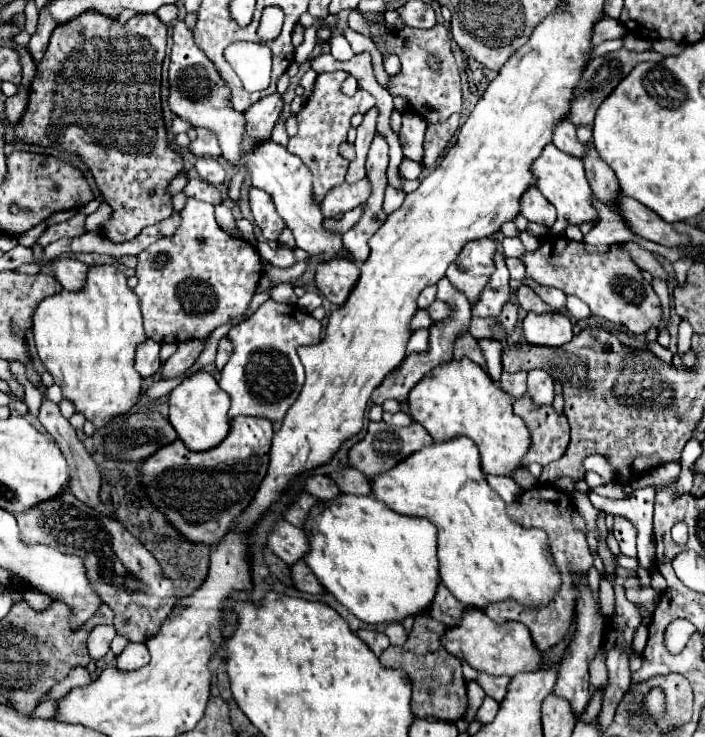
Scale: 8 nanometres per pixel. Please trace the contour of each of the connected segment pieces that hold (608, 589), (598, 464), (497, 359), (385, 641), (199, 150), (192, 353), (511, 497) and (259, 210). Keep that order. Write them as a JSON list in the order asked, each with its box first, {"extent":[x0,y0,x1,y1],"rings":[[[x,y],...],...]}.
[{"extent":[599,577,615,623],"rings":[[[606,577],[600,579],[599,601],[601,612],[603,613],[605,622],[607,623],[609,617],[615,613],[615,596],[613,586]]]},{"extent":[585,455,617,483],"rings":[[[591,455],[585,459],[585,469],[595,471],[605,483],[611,483],[617,479],[617,469],[613,467],[613,463],[605,457],[605,455]]]},{"extent":[477,339,501,381],"rings":[[[479,339],[477,341],[483,355],[485,355],[485,361],[487,361],[487,373],[499,381],[501,377],[501,343],[495,341],[495,339]]]},{"extent":[355,629,389,655],"rings":[[[359,629],[355,633],[361,637],[361,641],[365,641],[371,647],[371,651],[375,655],[381,655],[389,647],[389,637],[385,633],[381,633],[381,631],[375,631],[375,629]]]},{"extent":[189,129,221,157],"rings":[[[197,129],[197,139],[189,143],[189,151],[197,157],[209,155],[209,157],[219,157],[221,149],[217,145],[217,137],[209,133],[207,129]]]},{"extent":[161,339,203,379],"rings":[[[195,339],[195,341],[185,341],[179,343],[179,349],[161,365],[161,379],[175,379],[179,375],[183,375],[199,357],[203,349],[203,341]]]},{"extent":[487,475,523,503],"rings":[[[487,475],[487,483],[489,483],[489,487],[491,487],[495,493],[499,493],[499,497],[501,497],[505,503],[515,501],[515,499],[523,493],[523,489],[521,489],[511,477]]]},{"extent":[249,187,285,241],"rings":[[[251,187],[249,189],[249,205],[251,205],[251,211],[253,211],[255,223],[259,225],[265,239],[277,241],[277,237],[279,237],[279,233],[285,225],[283,225],[283,219],[279,217],[279,213],[275,209],[275,203],[271,201],[271,195],[263,193],[261,189]]]}]

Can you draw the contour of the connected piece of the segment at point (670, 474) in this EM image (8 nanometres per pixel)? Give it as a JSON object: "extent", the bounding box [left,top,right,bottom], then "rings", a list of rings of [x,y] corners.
{"extent":[635,461,681,489],"rings":[[[669,461],[669,463],[661,465],[661,467],[657,467],[657,469],[655,469],[653,473],[649,473],[647,477],[637,479],[637,481],[635,481],[635,485],[637,485],[637,487],[651,485],[651,487],[655,487],[655,489],[657,489],[659,485],[663,485],[663,483],[667,483],[667,481],[671,481],[671,479],[679,477],[679,471],[681,471],[679,461]]]}

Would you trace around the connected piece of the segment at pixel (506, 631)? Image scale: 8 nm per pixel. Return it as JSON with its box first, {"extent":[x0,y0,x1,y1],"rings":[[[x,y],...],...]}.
{"extent":[441,607,541,677],"rings":[[[475,607],[465,609],[459,625],[447,627],[441,641],[451,655],[463,657],[473,669],[491,675],[515,677],[521,671],[535,671],[541,661],[541,653],[535,649],[525,625],[519,625],[519,621],[507,621],[507,625],[499,625],[497,621],[491,621],[485,611]]]}

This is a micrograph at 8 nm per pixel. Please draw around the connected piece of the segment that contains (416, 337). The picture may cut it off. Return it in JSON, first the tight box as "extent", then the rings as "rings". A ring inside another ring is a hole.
{"extent":[406,329,429,355],"rings":[[[417,329],[411,335],[411,339],[409,339],[409,345],[406,347],[406,355],[410,355],[411,351],[425,351],[427,349],[427,345],[425,345],[427,335],[429,335],[429,329]]]}

